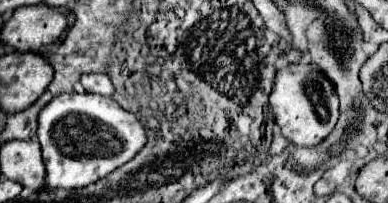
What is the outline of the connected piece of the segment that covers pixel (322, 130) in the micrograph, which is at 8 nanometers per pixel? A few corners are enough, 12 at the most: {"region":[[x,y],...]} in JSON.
{"region":[[289,64],[269,104],[295,146],[321,144],[339,100],[313,64]]}

